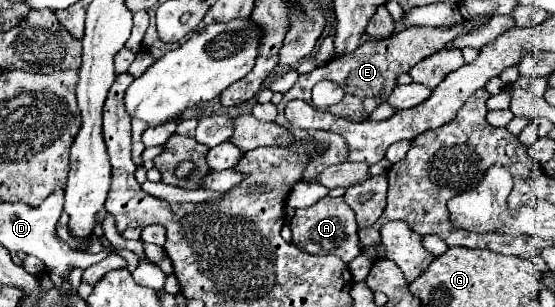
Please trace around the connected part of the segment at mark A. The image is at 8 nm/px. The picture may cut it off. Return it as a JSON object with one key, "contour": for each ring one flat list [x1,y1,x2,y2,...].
{"contour":[[324,196,314,206,296,210,294,218,290,220,290,230,292,230,292,244,308,254,316,254,316,256,332,254,332,256,342,258,348,264,360,254,354,210,344,202,344,198]]}

